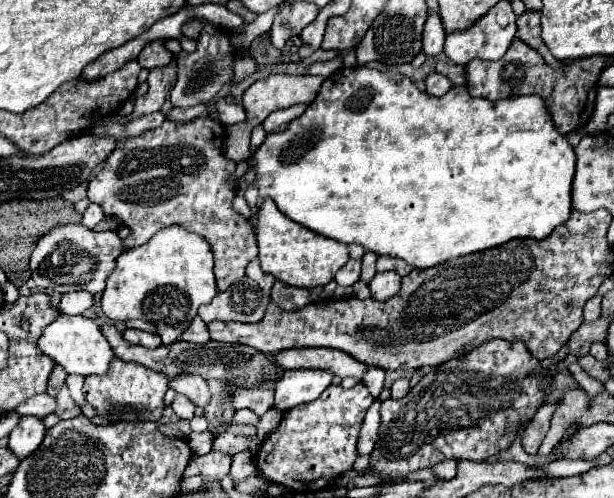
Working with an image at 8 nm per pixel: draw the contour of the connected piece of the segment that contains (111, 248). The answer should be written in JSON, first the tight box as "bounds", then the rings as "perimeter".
{"bounds":[31,223,123,295],"perimeter":[[[69,223],[51,229],[43,235],[31,253],[31,279],[41,289],[53,289],[55,293],[89,291],[93,295],[105,289],[105,279],[115,269],[115,259],[123,251],[123,239],[115,231],[97,233],[79,223]]]}

